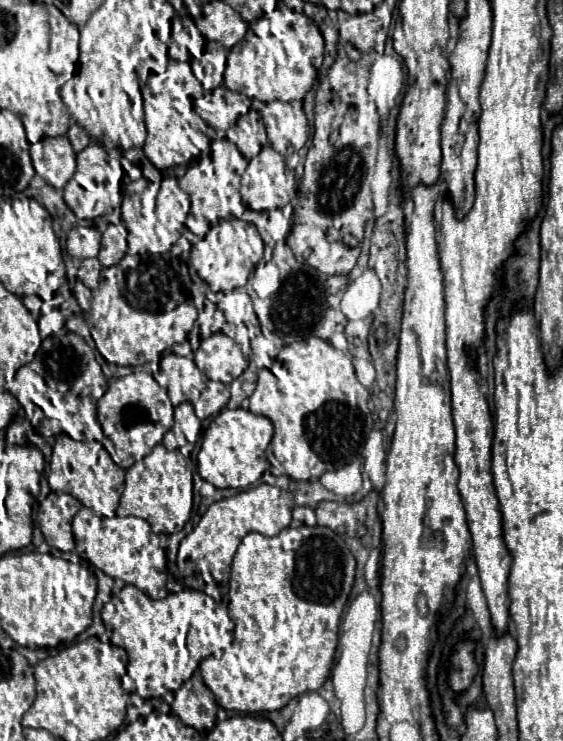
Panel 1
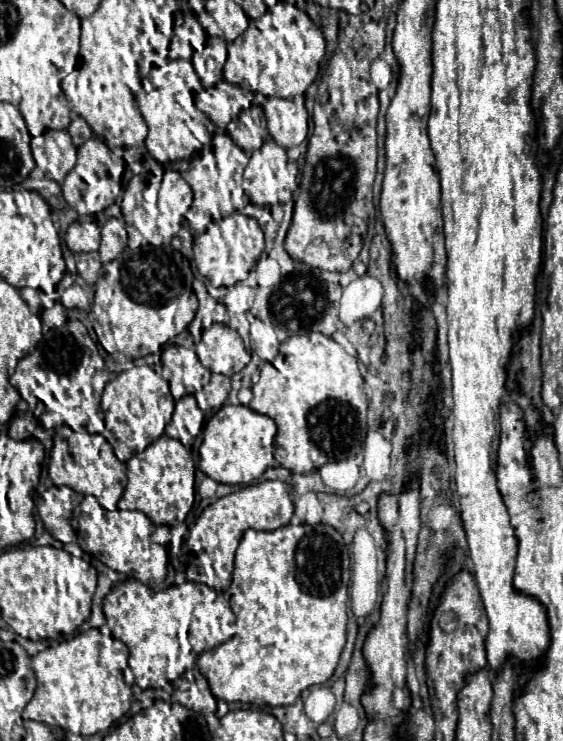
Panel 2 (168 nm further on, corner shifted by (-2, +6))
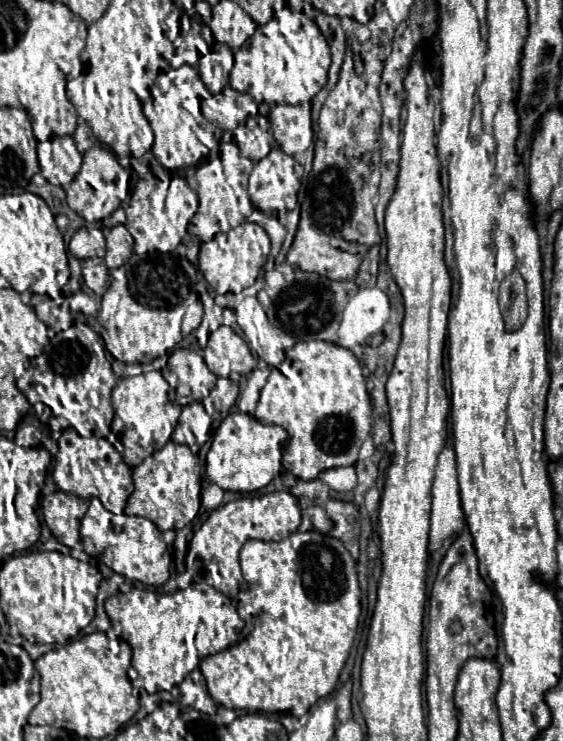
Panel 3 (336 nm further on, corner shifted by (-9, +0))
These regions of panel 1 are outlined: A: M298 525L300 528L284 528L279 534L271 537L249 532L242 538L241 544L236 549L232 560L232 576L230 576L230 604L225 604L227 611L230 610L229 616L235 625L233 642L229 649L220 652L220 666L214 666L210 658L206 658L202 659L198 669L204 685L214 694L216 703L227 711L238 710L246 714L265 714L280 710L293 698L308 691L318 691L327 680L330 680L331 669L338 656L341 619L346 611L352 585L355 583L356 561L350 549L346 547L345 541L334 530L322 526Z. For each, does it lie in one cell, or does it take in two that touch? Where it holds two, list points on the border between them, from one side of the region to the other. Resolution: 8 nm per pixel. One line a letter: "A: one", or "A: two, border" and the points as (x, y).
A: one

